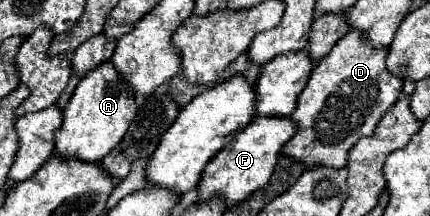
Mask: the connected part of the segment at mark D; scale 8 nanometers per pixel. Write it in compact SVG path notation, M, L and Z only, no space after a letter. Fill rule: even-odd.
M351 30L343 40L339 40L333 50L319 60L315 66L307 88L301 92L299 102L291 118L299 124L299 132L283 146L283 154L291 156L297 162L309 164L309 166L331 166L331 168L343 168L349 158L349 150L365 136L371 136L377 122L383 118L383 114L395 104L395 100L403 92L403 78L395 76L385 66L387 48L375 48L361 30Z

